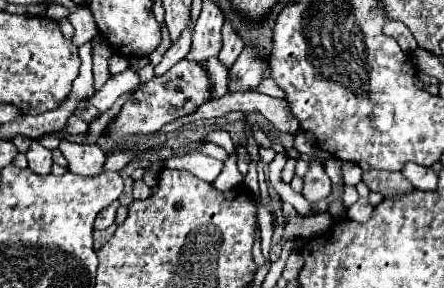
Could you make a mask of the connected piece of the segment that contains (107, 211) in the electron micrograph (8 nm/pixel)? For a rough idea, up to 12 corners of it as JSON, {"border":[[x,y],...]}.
{"border":[[119,201],[105,207],[97,219],[95,229],[107,229],[115,221]]}

